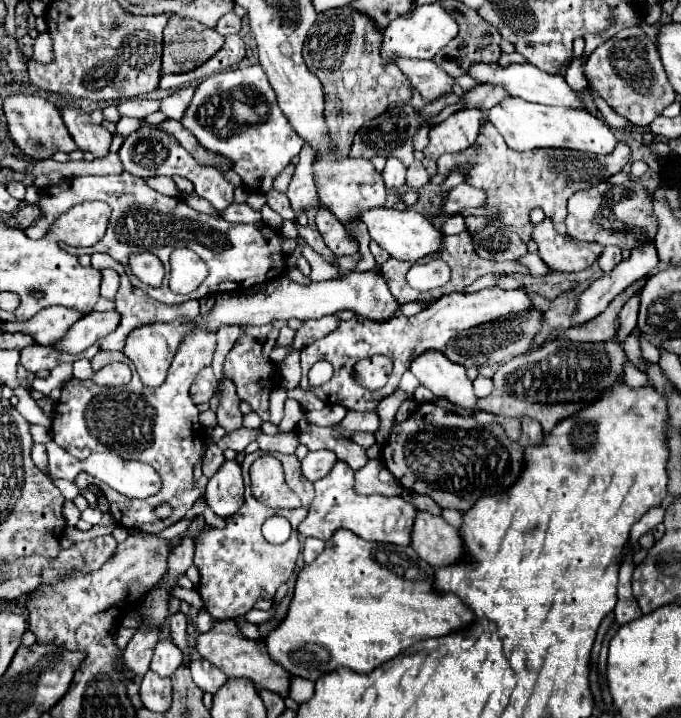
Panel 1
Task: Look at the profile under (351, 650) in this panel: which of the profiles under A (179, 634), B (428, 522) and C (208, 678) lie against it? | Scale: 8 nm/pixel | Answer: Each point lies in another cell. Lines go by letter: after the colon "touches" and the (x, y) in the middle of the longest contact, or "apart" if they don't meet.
A: apart
B: touches (420, 557)
C: apart

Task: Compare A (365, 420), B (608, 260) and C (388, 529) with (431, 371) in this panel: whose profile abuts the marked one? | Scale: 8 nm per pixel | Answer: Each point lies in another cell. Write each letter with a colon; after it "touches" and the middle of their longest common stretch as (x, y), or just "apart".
A: apart
B: apart
C: apart

